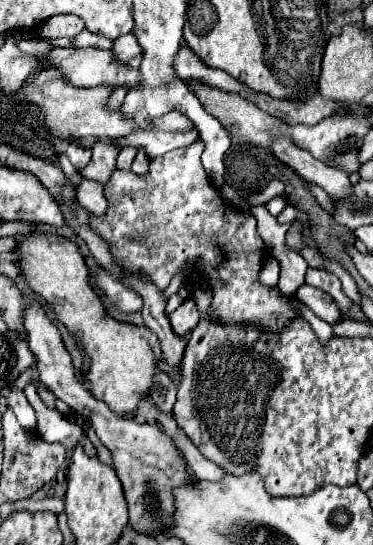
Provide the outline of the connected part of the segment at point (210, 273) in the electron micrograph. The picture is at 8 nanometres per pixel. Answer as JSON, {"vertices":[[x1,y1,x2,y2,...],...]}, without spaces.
{"vertices":[[195,140,193,144,189,146,183,146,183,148,177,148,177,150,171,150,159,158,153,158,151,164,149,164,149,172,147,174,135,174,131,170,115,170,111,174,111,180,107,182,105,186,105,200,107,200,107,210,103,216,95,216,95,214,89,214,89,226,91,230,101,236,107,244,109,244,109,252,113,254,113,258,117,260,117,264,127,272,127,274,133,274,133,272,143,272,147,276,147,280,151,280,159,292,163,292,169,282,173,280,175,274,185,274,185,280,193,280,193,278,201,278,201,280,207,280,211,284,211,294,213,294,213,300,211,300,211,306,207,310,207,316,211,320,219,320,221,324,255,324,257,328,265,328,265,330,271,330,271,332,281,332,287,324,291,324,295,318,299,318,299,312,291,306,291,302,295,302,297,298,295,296,285,296,277,286,263,286,259,284,259,272,263,270,265,266,265,260,267,260,267,248,265,248,265,242,261,240,259,232,257,232,257,220,255,216,251,214,243,214,241,210,233,208,221,194,219,190,213,186,213,182,209,180,203,164,201,164,201,154,203,154,203,148,205,144,201,140]]}

